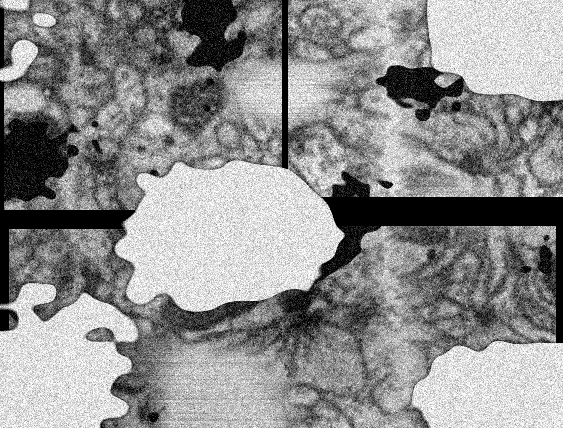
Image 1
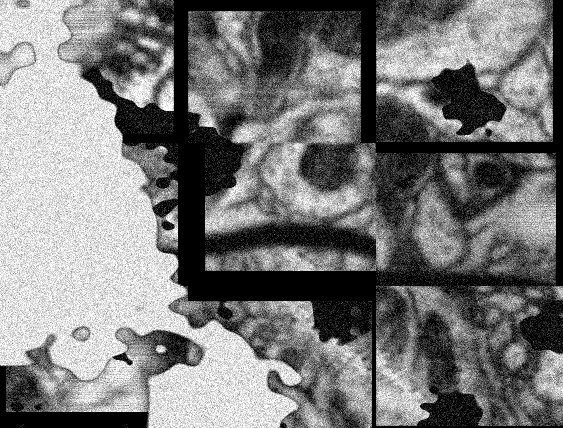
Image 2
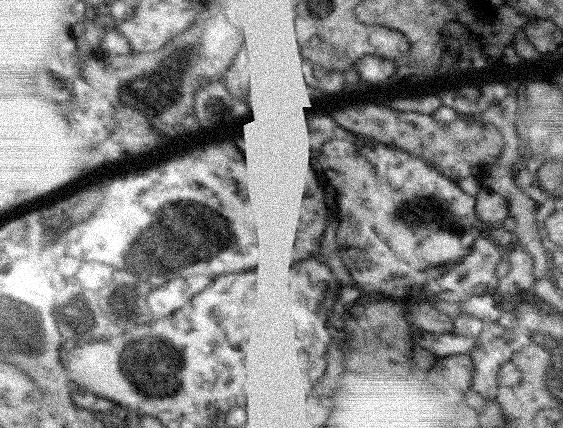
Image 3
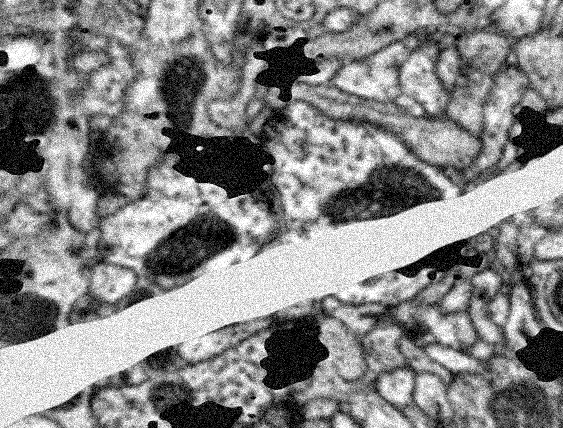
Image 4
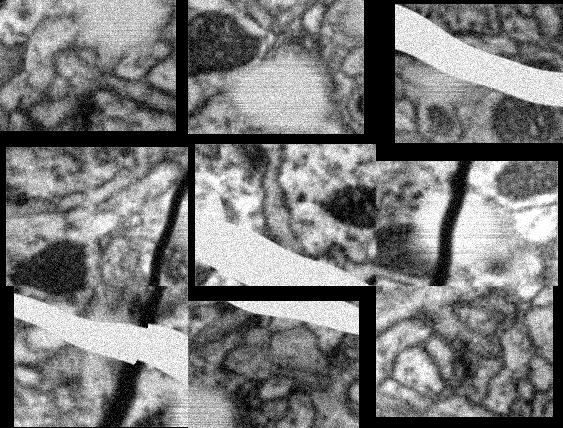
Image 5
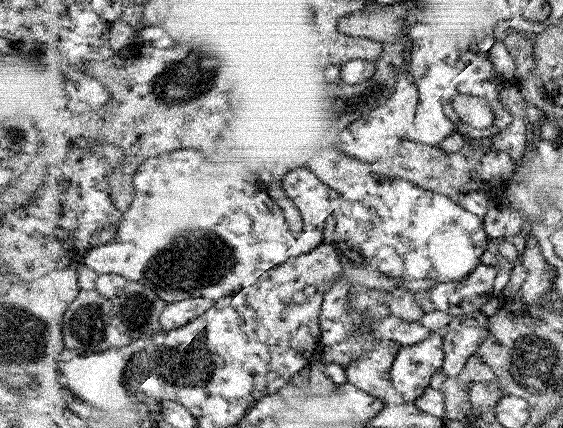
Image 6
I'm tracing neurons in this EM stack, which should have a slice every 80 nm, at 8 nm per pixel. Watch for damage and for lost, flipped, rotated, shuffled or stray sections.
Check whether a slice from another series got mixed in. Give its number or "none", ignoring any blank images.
2

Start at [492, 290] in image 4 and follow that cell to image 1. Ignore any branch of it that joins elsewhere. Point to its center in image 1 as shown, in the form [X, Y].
[463, 274]

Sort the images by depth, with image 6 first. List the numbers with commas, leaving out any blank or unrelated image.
6, 3, 1, 4, 5

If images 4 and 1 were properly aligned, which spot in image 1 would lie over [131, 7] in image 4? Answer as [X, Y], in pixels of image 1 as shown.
[144, 44]

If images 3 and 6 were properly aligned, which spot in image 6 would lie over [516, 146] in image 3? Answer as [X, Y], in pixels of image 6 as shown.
[523, 166]

